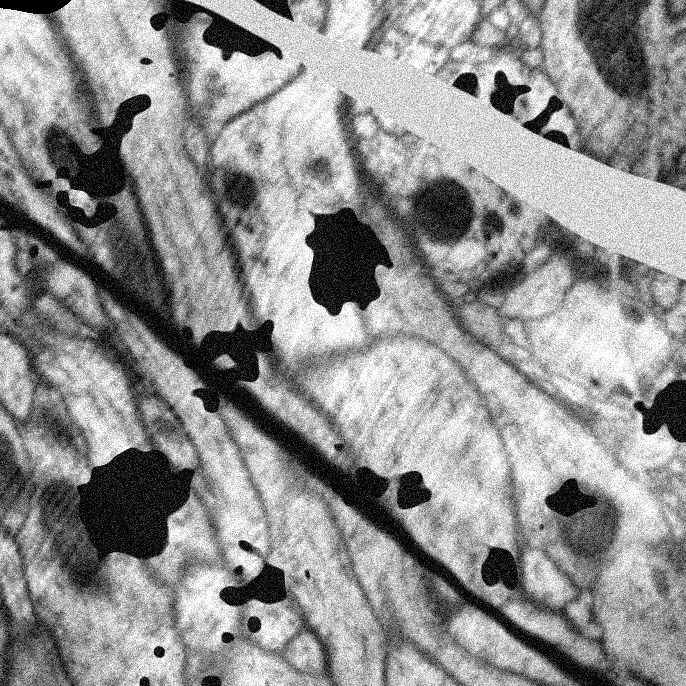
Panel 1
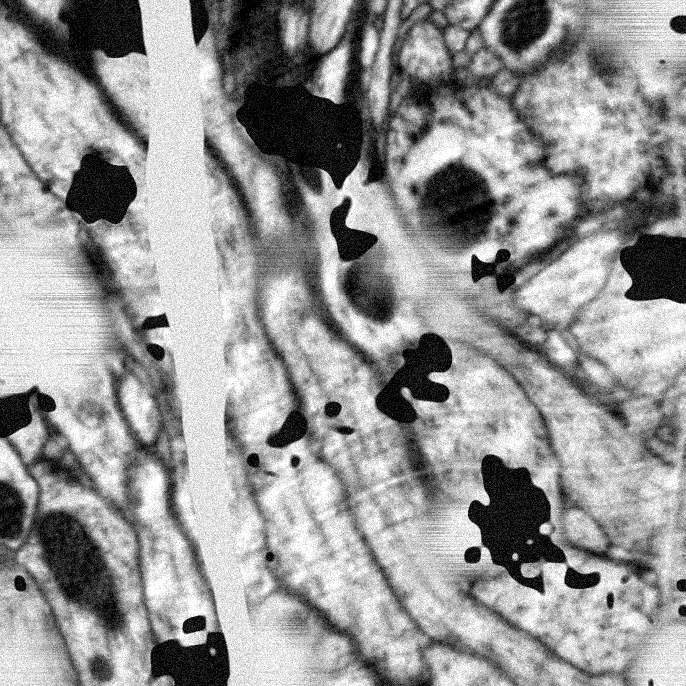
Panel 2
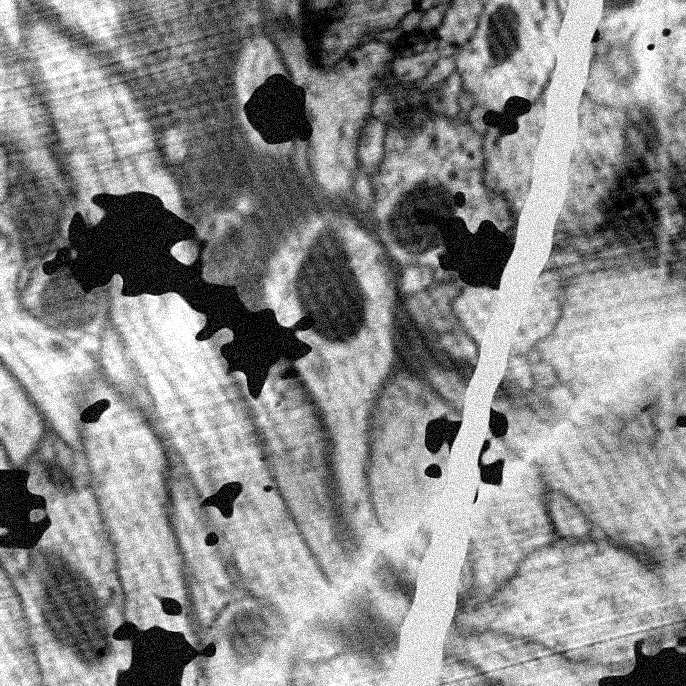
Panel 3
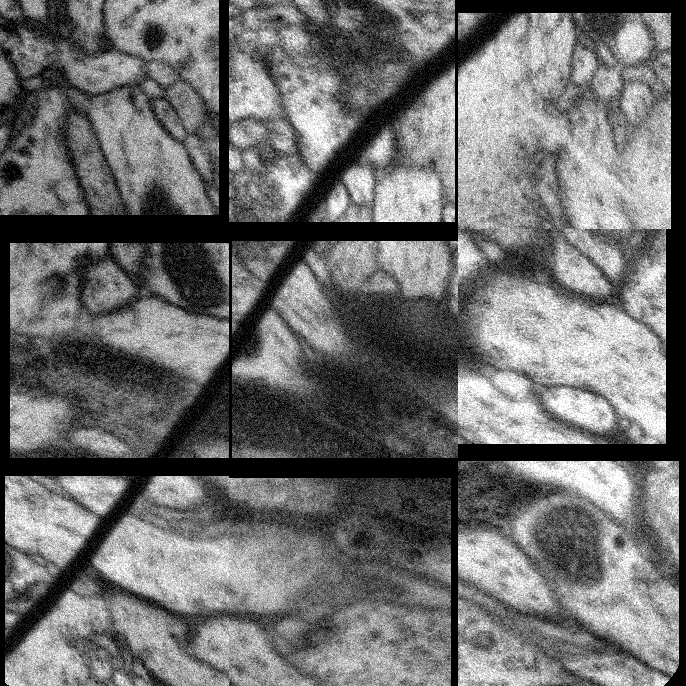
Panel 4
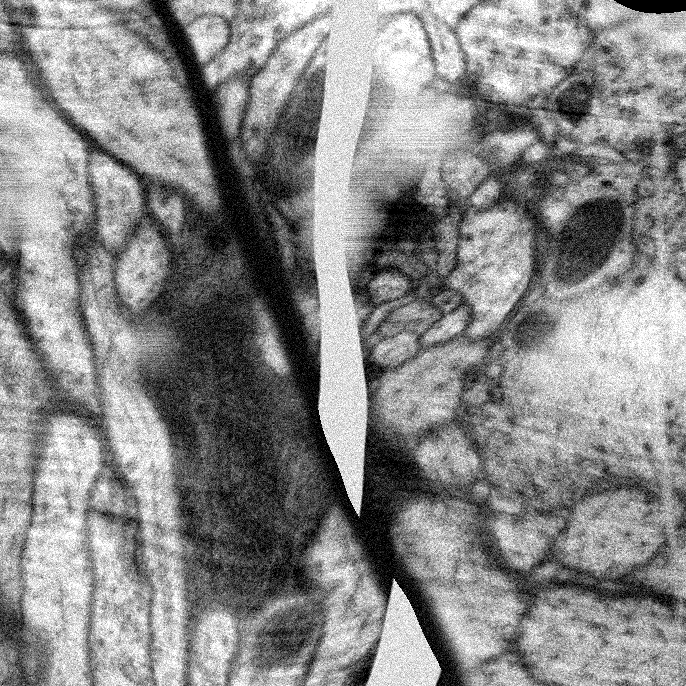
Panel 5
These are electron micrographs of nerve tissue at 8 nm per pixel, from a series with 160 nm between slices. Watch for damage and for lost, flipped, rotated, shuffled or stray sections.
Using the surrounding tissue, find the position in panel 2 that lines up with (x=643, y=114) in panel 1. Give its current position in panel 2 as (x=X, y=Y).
(x=662, y=146)

